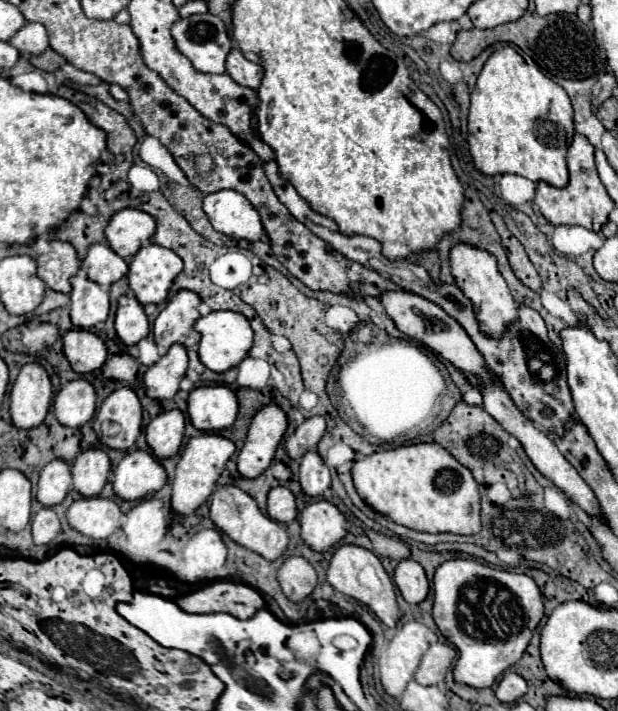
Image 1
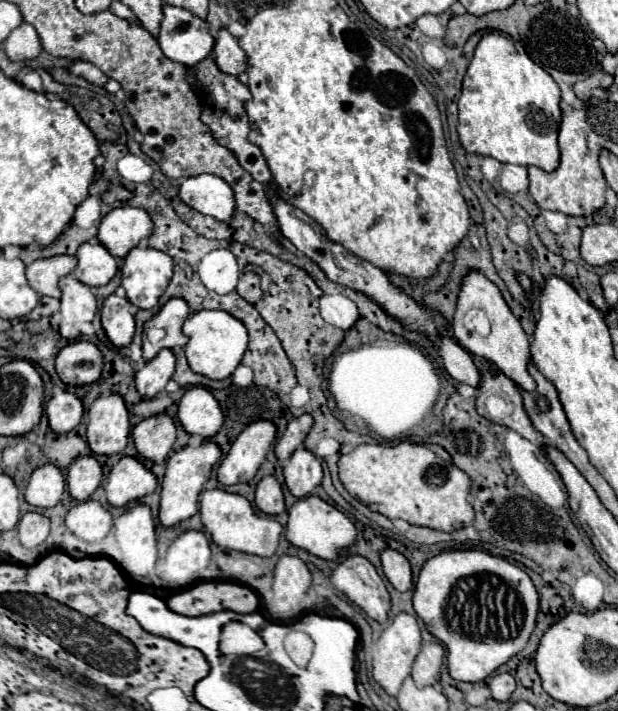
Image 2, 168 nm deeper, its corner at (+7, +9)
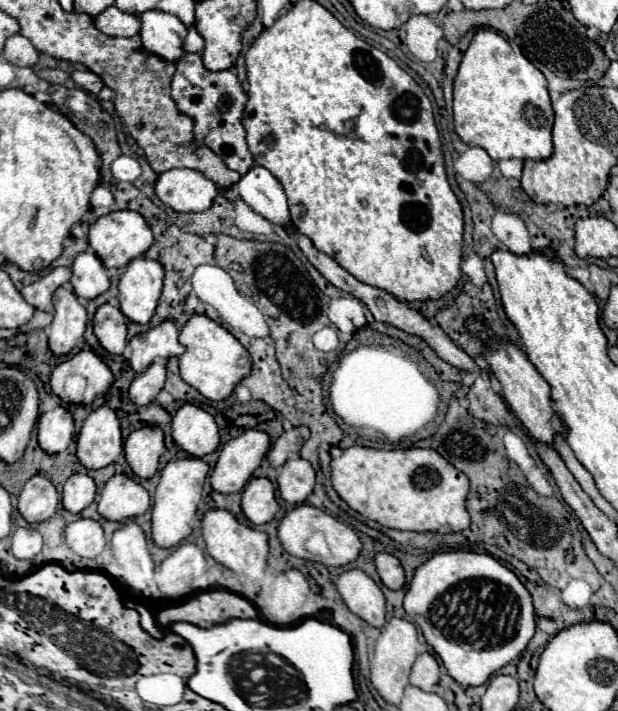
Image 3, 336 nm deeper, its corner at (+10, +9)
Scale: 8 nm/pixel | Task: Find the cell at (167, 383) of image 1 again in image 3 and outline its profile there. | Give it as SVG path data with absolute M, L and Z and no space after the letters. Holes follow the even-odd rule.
M150 364L146 368L146 372L138 374L138 378L134 378L128 396L136 406L148 406L150 402L156 400L158 392L162 390L166 380L166 366L164 364Z

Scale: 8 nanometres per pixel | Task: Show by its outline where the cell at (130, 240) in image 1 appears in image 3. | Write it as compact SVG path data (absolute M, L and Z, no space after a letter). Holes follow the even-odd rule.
M120 210L120 212L110 212L102 218L98 218L88 232L90 248L96 252L104 268L124 268L128 262L132 262L138 256L144 256L148 248L154 244L152 230L144 222L144 218L138 212L132 210Z

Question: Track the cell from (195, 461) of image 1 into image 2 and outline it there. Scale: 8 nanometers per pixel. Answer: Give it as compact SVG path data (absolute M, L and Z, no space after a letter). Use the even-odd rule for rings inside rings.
M205 440L199 446L183 446L167 460L167 472L161 484L161 508L159 508L159 522L163 526L171 528L181 520L187 520L199 512L199 494L211 474L211 468L219 458L221 458L219 444L213 440Z

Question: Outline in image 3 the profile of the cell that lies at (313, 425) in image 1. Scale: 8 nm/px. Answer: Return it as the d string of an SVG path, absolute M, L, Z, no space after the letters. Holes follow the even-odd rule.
M298 426L298 428L292 428L292 430L284 432L276 440L276 444L272 446L272 450L268 452L268 464L272 468L282 466L290 456L294 456L294 454L300 452L300 448L308 440L308 436L310 436L310 430L306 426Z

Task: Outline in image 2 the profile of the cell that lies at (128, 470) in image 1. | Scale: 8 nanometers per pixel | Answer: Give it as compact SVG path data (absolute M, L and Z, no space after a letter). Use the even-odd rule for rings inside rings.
M123 456L109 472L105 494L109 504L127 506L157 488L157 476L135 456Z

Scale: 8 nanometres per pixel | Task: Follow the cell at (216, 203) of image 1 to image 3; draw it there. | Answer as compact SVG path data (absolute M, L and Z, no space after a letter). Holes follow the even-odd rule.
M190 168L162 172L154 184L154 192L176 212L204 212L218 194L212 180Z

